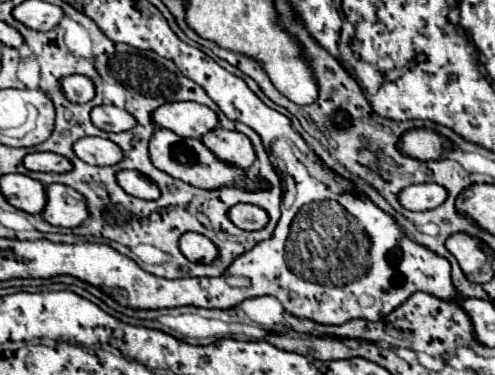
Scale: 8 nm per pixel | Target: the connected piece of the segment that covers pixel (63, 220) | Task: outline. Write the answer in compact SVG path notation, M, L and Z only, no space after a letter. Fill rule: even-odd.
M48 185L46 187L48 203L44 207L44 219L58 227L80 227L88 219L88 205L84 203L84 195L68 185Z

